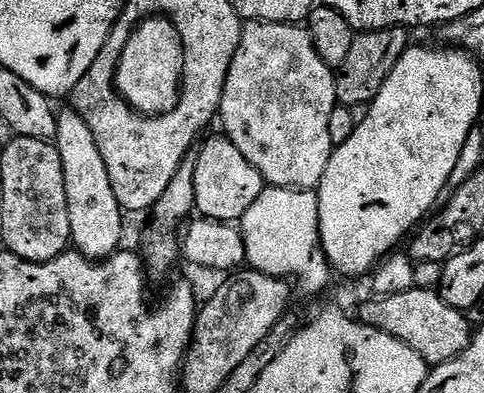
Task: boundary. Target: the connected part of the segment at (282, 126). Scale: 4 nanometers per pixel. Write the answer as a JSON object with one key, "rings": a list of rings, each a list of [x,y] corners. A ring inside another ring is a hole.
{"rings":[[[252,20],[244,23],[241,34],[241,44],[233,54],[233,62],[229,66],[229,74],[225,78],[225,88],[221,98],[218,119],[223,120],[222,131],[227,139],[253,162],[253,166],[261,174],[261,178],[272,188],[305,188],[308,190],[318,189],[321,178],[325,174],[325,166],[329,166],[329,158],[333,151],[333,145],[329,138],[329,118],[333,110],[339,104],[337,90],[335,89],[335,72],[325,63],[321,62],[321,56],[313,50],[311,39],[306,27],[299,24],[270,24],[264,20]]]}

